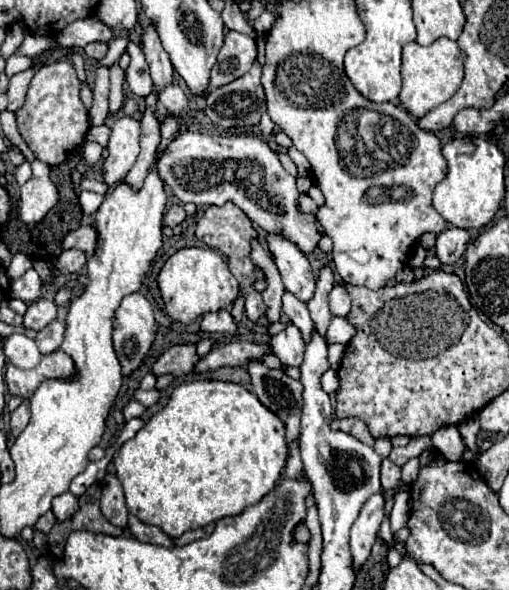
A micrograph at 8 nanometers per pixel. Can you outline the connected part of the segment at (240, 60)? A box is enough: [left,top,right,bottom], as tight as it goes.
[209,30,257,90]

